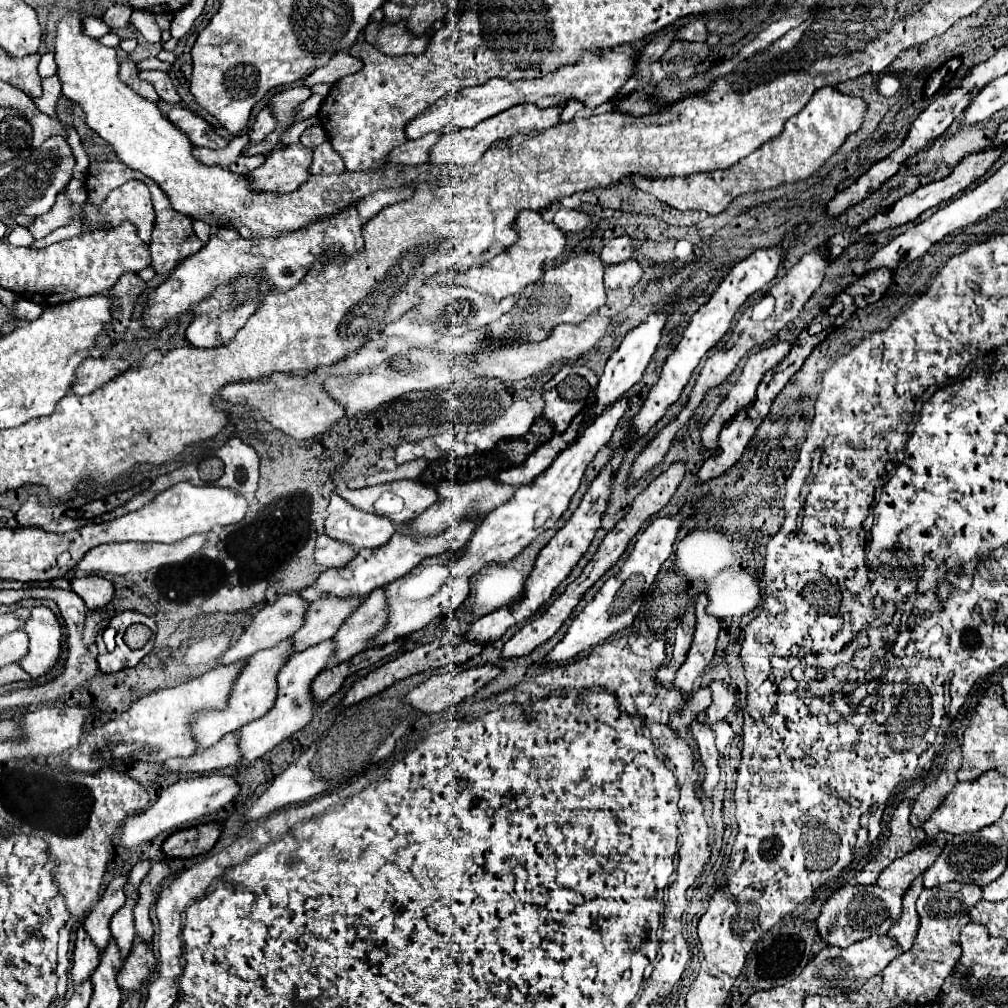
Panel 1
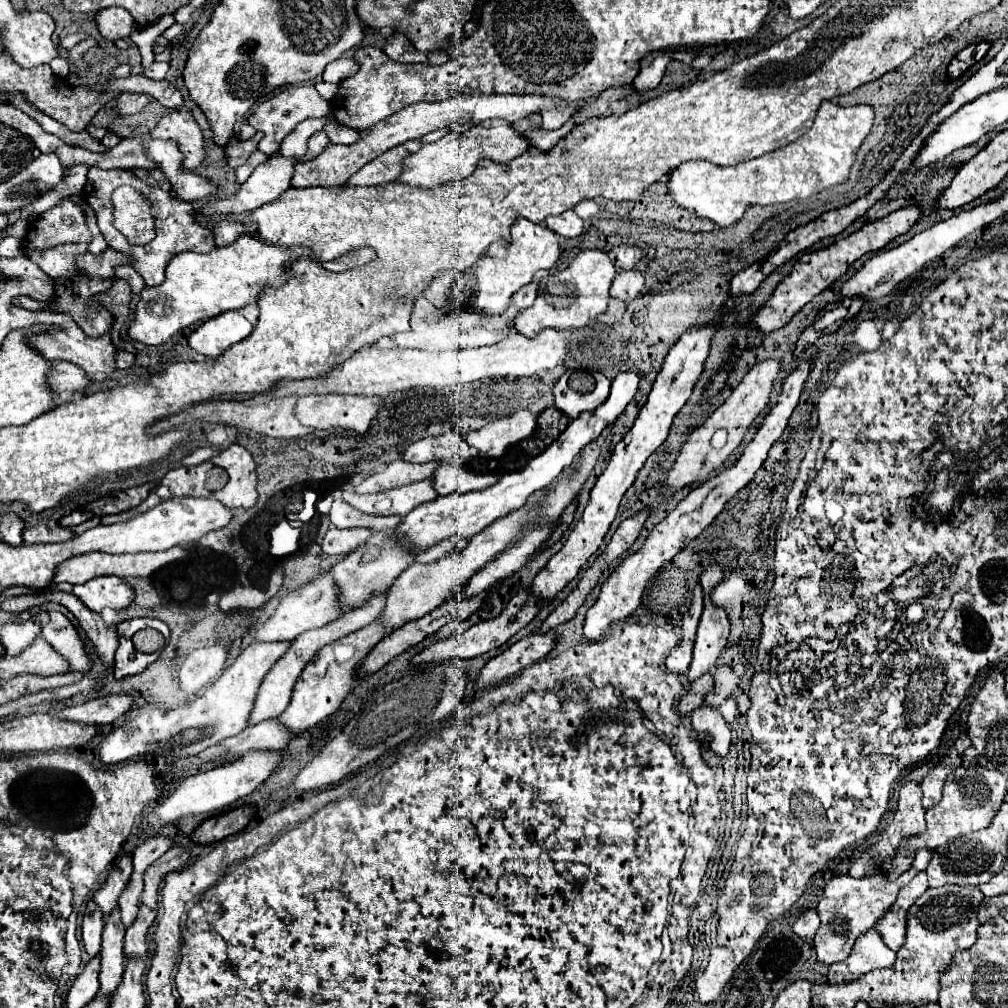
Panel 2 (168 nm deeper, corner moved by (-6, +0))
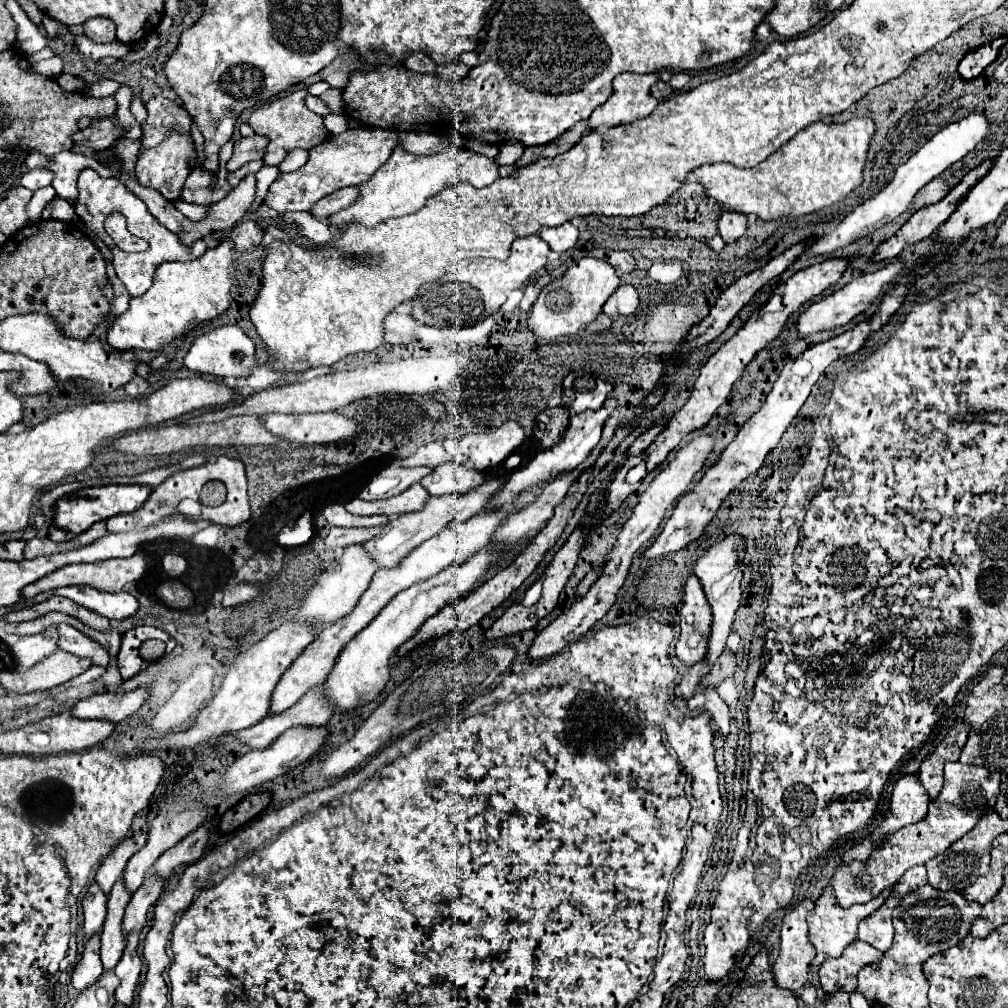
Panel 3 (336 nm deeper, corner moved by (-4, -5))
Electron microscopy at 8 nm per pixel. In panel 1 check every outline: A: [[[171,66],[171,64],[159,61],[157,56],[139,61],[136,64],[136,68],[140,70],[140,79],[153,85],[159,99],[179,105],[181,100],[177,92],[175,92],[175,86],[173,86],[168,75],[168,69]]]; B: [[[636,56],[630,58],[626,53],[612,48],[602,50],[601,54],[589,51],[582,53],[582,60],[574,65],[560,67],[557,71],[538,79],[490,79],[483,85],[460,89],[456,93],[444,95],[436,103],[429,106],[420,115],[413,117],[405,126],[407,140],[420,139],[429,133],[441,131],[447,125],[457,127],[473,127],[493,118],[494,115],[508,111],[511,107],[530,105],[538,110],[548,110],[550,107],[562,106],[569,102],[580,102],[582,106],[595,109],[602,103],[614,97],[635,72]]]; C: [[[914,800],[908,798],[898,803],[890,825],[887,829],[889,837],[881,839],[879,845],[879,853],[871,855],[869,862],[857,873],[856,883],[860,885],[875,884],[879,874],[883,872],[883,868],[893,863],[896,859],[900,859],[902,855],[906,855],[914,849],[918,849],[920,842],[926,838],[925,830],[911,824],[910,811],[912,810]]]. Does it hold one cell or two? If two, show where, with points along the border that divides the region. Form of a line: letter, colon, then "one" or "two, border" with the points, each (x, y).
A: two, border (140, 71), (144, 69), (159, 69), (167, 72)
B: one
C: one

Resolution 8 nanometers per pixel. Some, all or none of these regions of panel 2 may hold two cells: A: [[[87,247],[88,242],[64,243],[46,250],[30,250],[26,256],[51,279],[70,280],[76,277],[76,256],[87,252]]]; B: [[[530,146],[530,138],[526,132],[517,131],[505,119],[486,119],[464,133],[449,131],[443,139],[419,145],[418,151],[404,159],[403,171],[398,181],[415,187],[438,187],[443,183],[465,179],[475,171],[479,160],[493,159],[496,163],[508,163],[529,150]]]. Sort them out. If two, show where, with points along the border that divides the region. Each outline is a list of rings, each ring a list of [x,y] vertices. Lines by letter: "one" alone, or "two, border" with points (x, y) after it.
A: one
B: one

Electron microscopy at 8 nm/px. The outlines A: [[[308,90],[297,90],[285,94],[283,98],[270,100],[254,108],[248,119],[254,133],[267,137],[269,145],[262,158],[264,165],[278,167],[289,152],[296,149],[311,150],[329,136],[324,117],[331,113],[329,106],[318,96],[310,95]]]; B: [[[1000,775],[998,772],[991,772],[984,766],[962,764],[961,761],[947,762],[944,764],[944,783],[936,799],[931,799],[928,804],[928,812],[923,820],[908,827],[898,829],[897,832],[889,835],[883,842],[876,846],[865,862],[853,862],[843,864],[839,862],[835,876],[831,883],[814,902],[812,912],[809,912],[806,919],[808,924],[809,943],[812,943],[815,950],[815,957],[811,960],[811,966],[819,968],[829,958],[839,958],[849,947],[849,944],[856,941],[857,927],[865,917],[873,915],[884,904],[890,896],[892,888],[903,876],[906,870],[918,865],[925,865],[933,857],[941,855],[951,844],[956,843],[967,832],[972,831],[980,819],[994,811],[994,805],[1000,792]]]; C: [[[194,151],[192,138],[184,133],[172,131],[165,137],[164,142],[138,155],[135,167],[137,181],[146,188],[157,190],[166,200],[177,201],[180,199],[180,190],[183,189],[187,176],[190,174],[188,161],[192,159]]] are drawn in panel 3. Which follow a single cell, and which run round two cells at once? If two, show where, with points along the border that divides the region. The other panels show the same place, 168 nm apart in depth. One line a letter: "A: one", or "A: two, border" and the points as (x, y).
A: two, border (308, 94), (304, 98), (304, 103), (314, 113), (323, 117)
B: two, border (830, 884), (836, 903), (845, 908), (854, 903), (868, 901), (887, 888), (891, 890)
C: one

